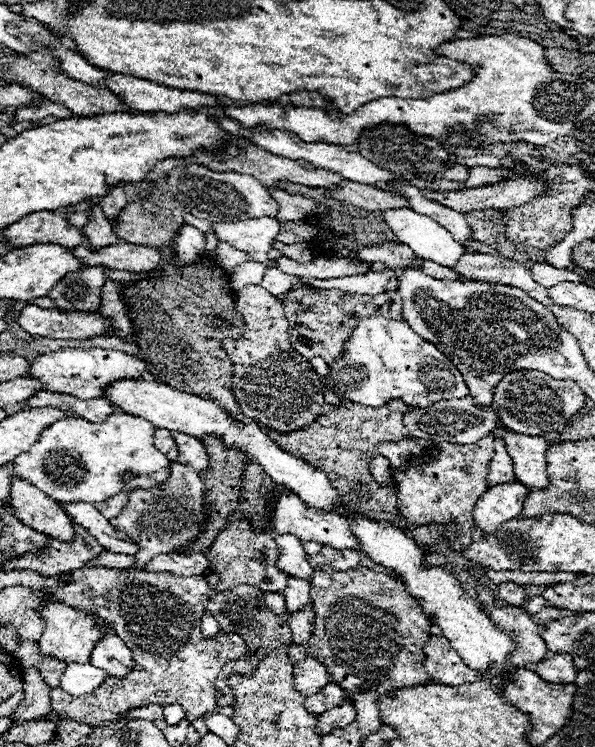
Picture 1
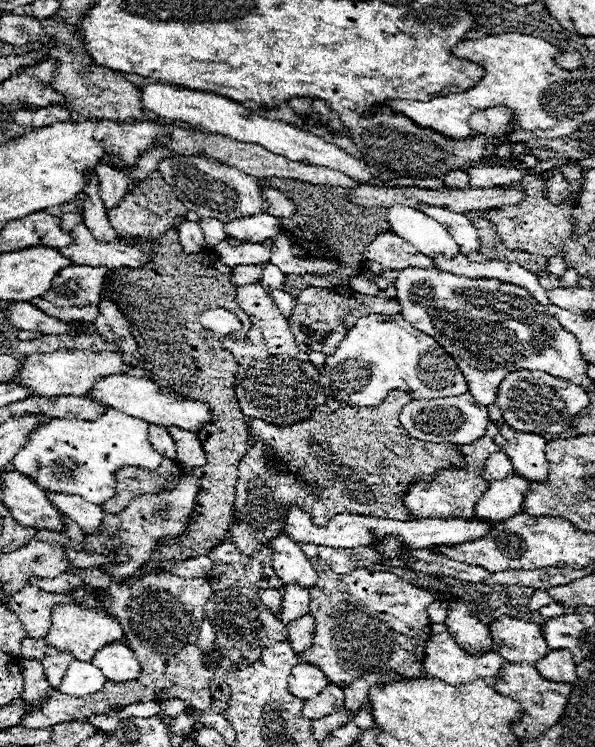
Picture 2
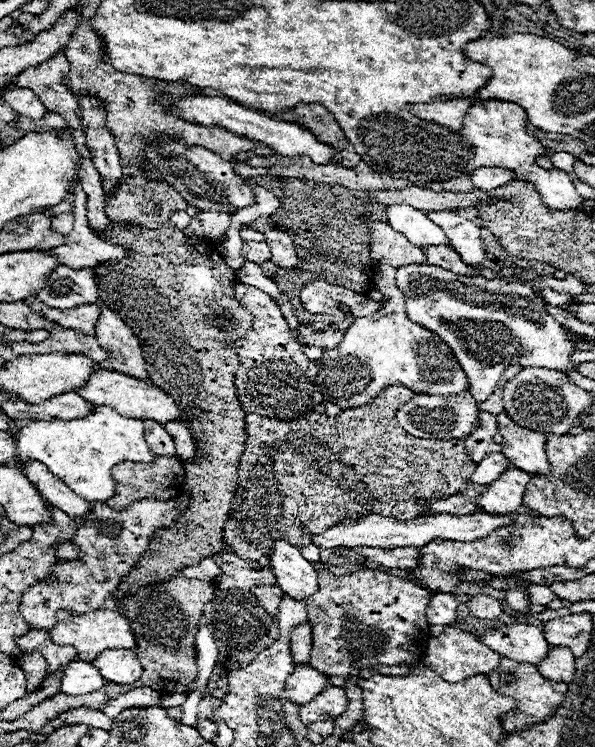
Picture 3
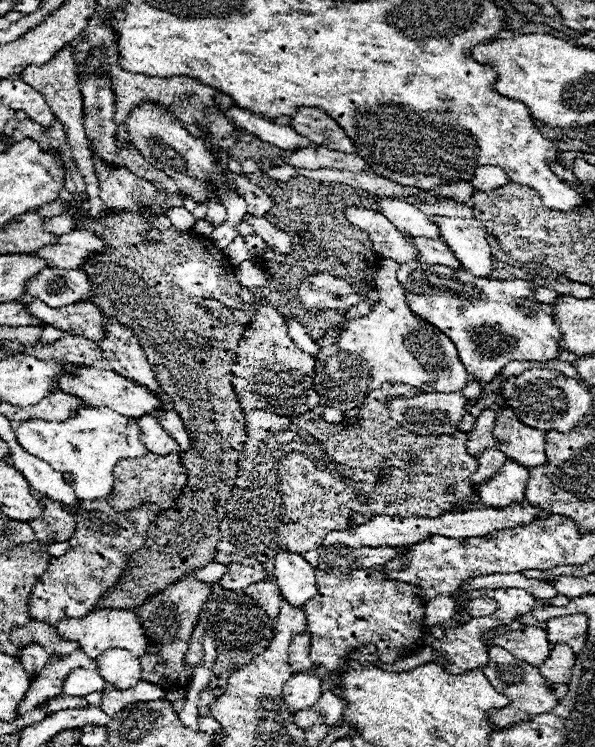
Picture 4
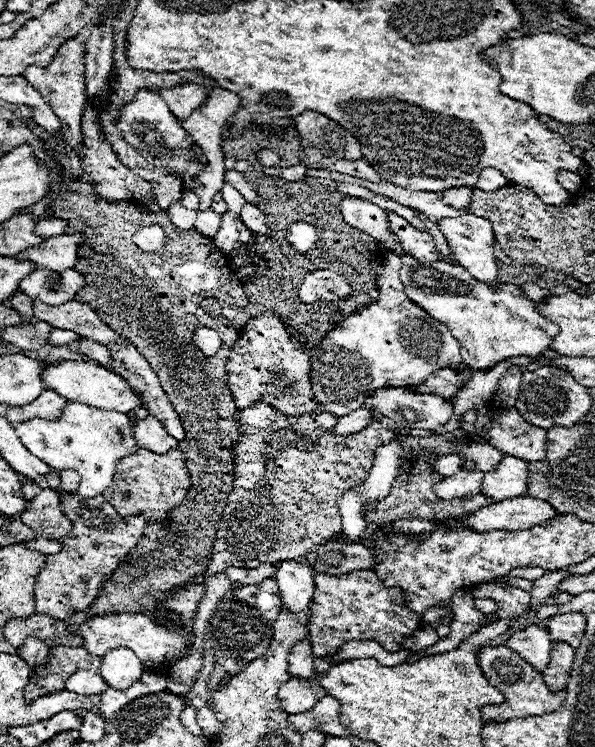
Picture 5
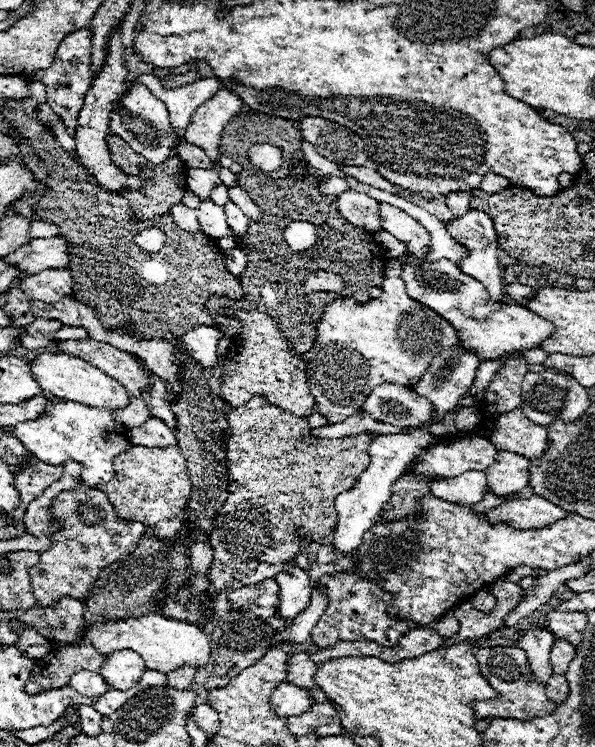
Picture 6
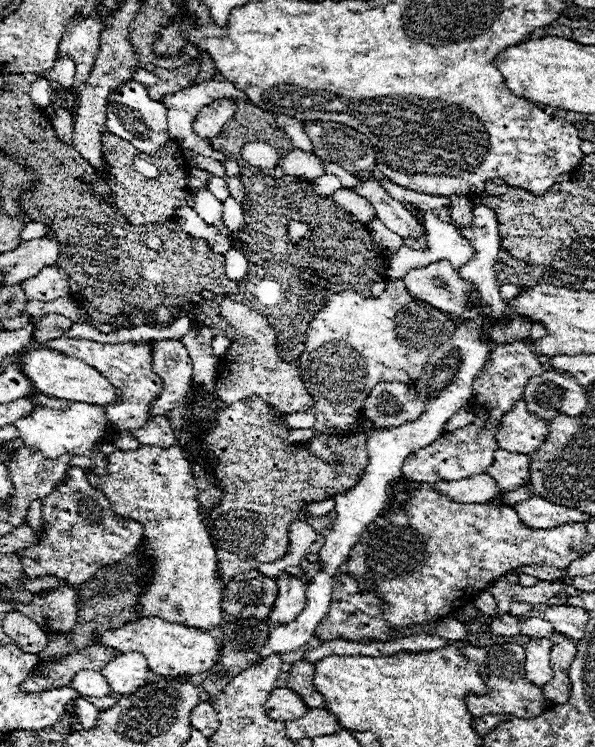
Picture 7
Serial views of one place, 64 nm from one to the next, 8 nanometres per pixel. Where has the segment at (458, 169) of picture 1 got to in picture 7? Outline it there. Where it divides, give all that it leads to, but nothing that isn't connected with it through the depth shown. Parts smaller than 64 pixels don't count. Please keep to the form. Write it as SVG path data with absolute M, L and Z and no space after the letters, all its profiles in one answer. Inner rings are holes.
M450 196L450 214L458 226L460 224L466 226L470 222L470 212L472 212L472 204L468 196Z

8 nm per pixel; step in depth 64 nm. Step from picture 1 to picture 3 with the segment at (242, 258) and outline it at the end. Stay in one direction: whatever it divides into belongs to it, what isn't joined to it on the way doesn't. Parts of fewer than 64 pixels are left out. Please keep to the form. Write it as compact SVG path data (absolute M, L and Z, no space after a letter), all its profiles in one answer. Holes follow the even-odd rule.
M244 242L244 246L242 246L242 256L244 256L248 262L262 264L262 262L271 259L271 251L266 242Z

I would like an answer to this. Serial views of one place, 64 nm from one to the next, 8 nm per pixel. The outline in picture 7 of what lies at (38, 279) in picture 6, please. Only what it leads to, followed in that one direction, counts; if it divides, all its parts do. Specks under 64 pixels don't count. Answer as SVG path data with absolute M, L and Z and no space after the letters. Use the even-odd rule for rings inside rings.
M42 268L32 280L24 280L24 284L20 284L20 286L28 300L54 302L58 298L70 296L68 282L70 282L70 276L64 270Z

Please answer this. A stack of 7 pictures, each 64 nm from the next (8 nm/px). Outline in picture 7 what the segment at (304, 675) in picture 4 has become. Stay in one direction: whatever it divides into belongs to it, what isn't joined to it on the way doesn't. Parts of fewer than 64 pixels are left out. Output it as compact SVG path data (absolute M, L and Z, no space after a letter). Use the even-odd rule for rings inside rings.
M276 688L272 692L272 696L266 700L266 712L272 720L296 720L300 716L304 716L306 704L304 700L300 700L300 696L296 696L296 692L292 692L290 688Z

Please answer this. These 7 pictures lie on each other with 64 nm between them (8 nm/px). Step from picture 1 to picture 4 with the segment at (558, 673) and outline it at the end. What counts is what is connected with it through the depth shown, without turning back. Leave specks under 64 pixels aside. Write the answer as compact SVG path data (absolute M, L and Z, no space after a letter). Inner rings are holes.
M554 644L550 650L550 656L540 666L540 674L554 684L568 684L574 668L574 652L566 644Z

